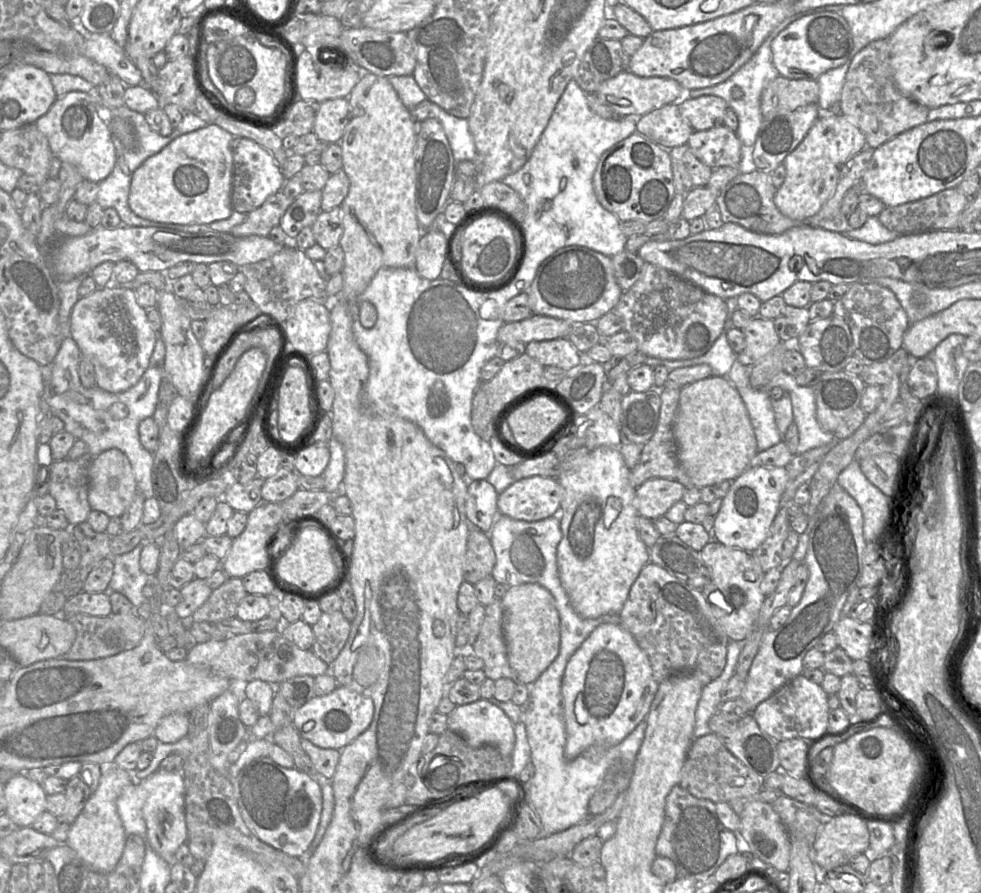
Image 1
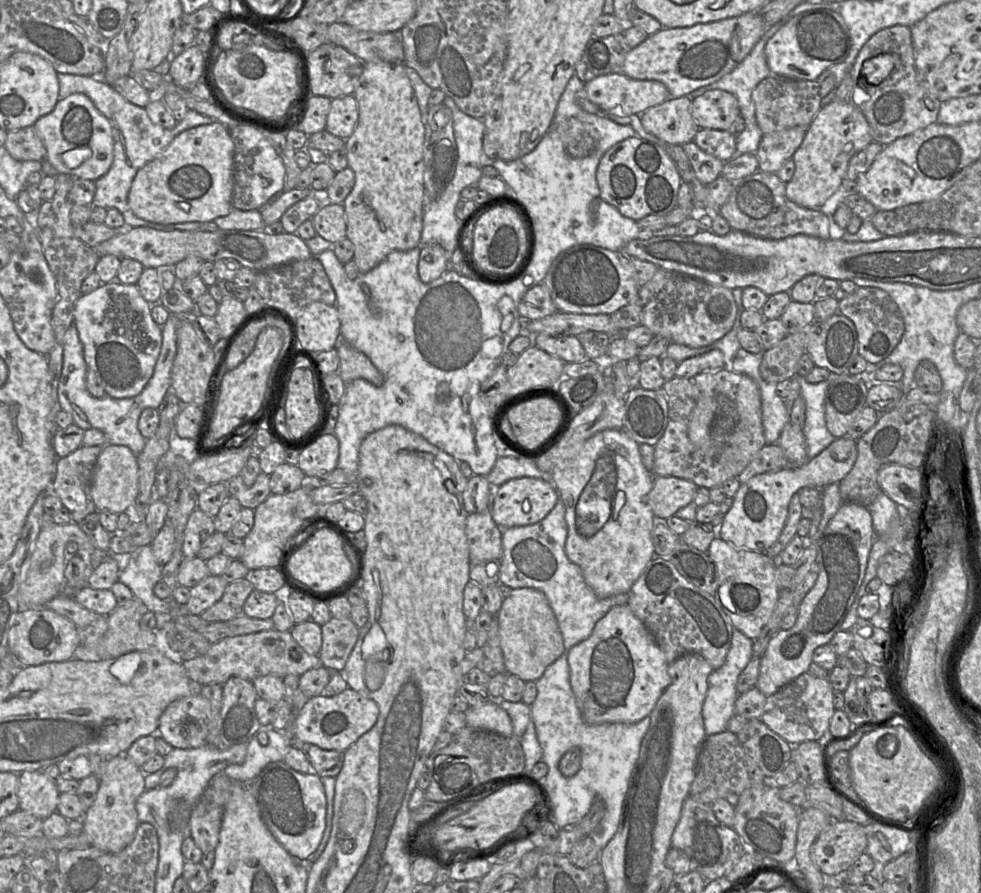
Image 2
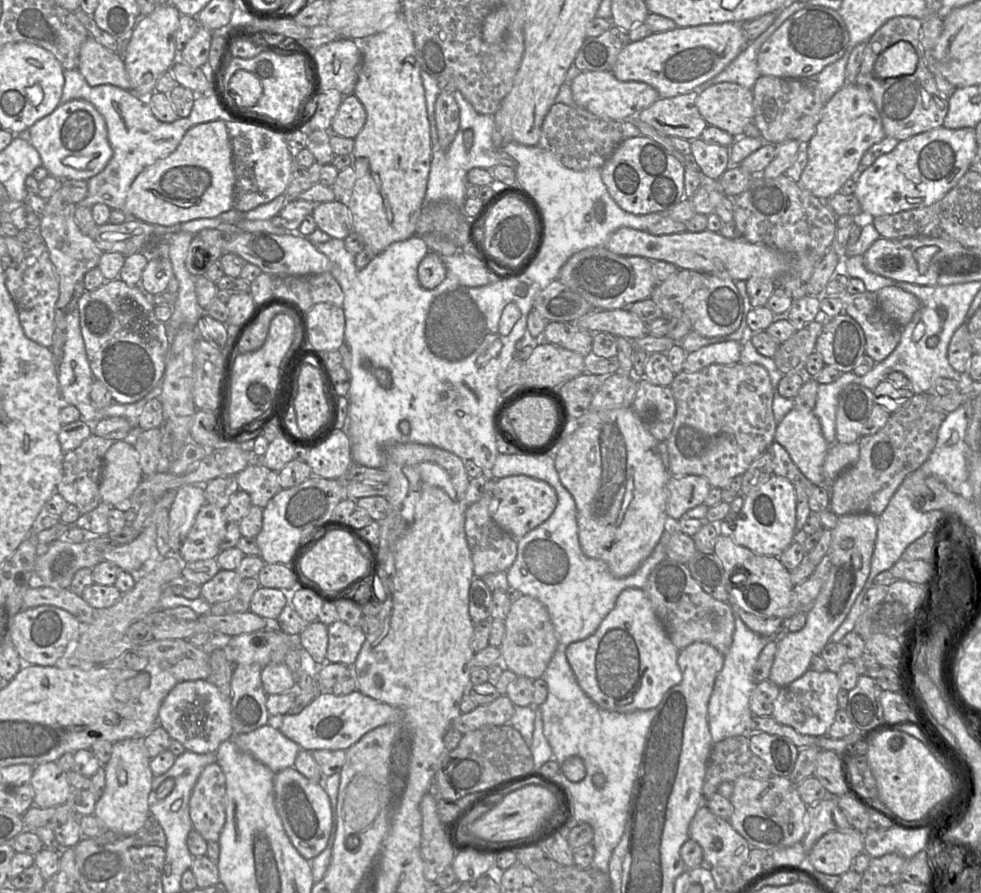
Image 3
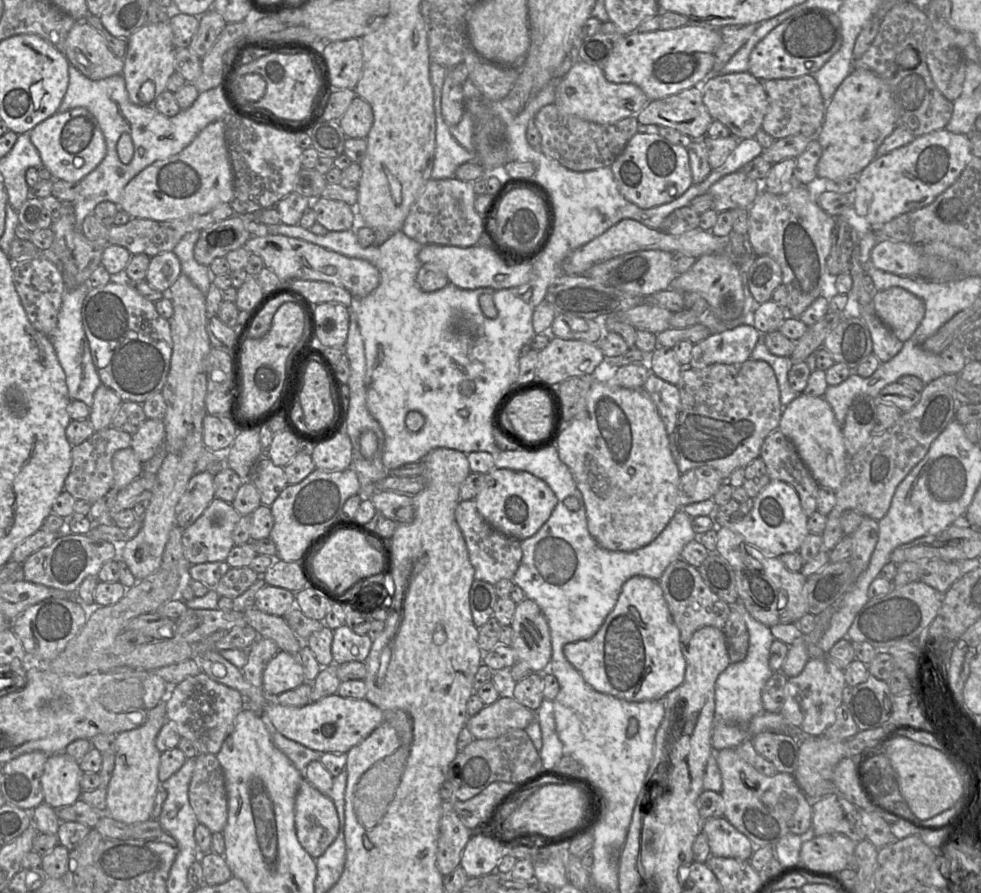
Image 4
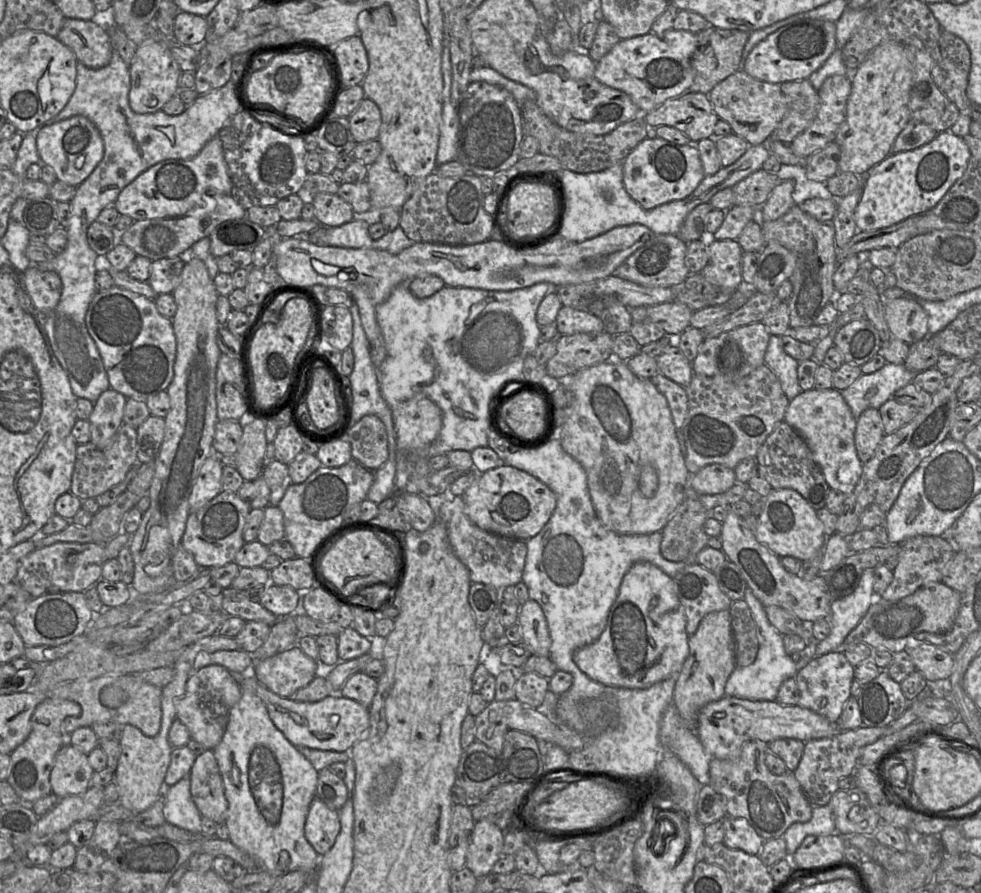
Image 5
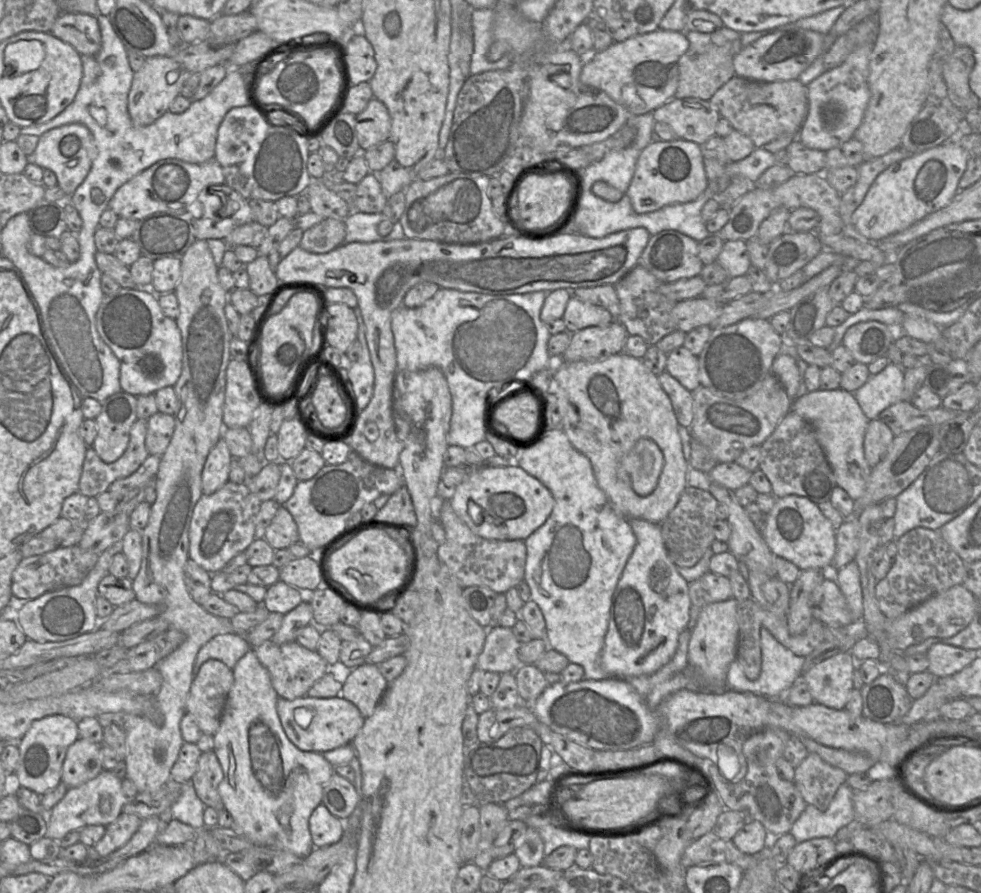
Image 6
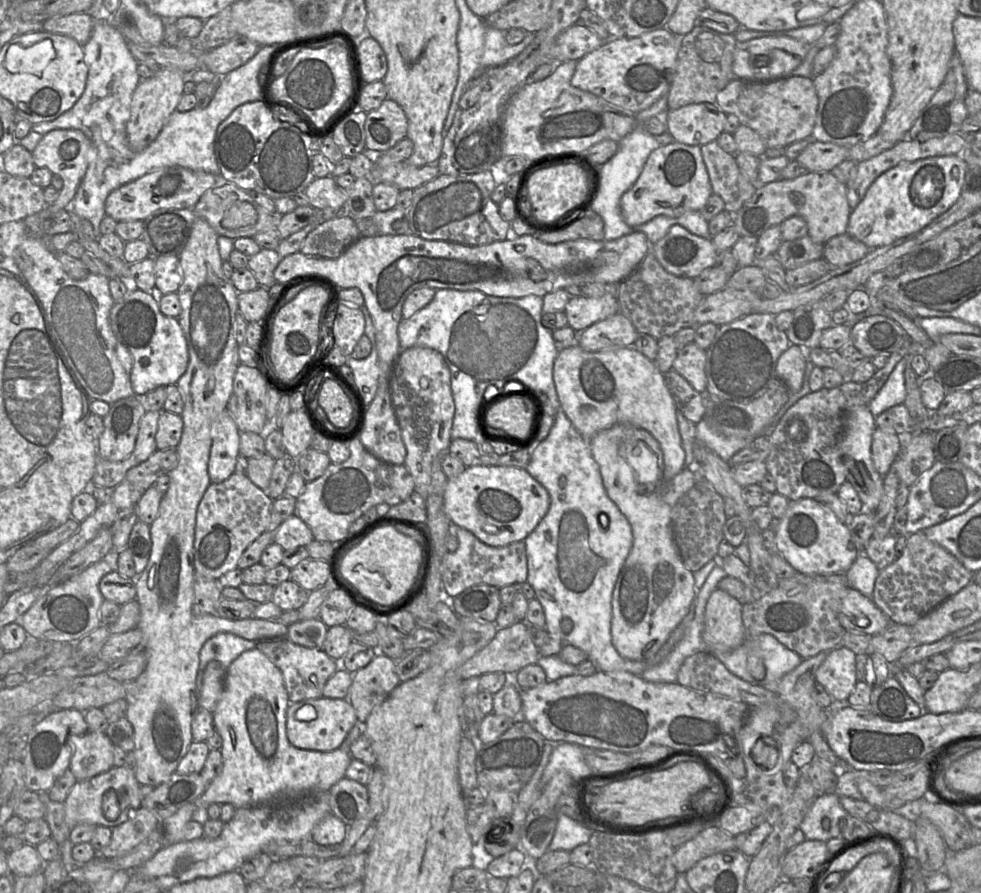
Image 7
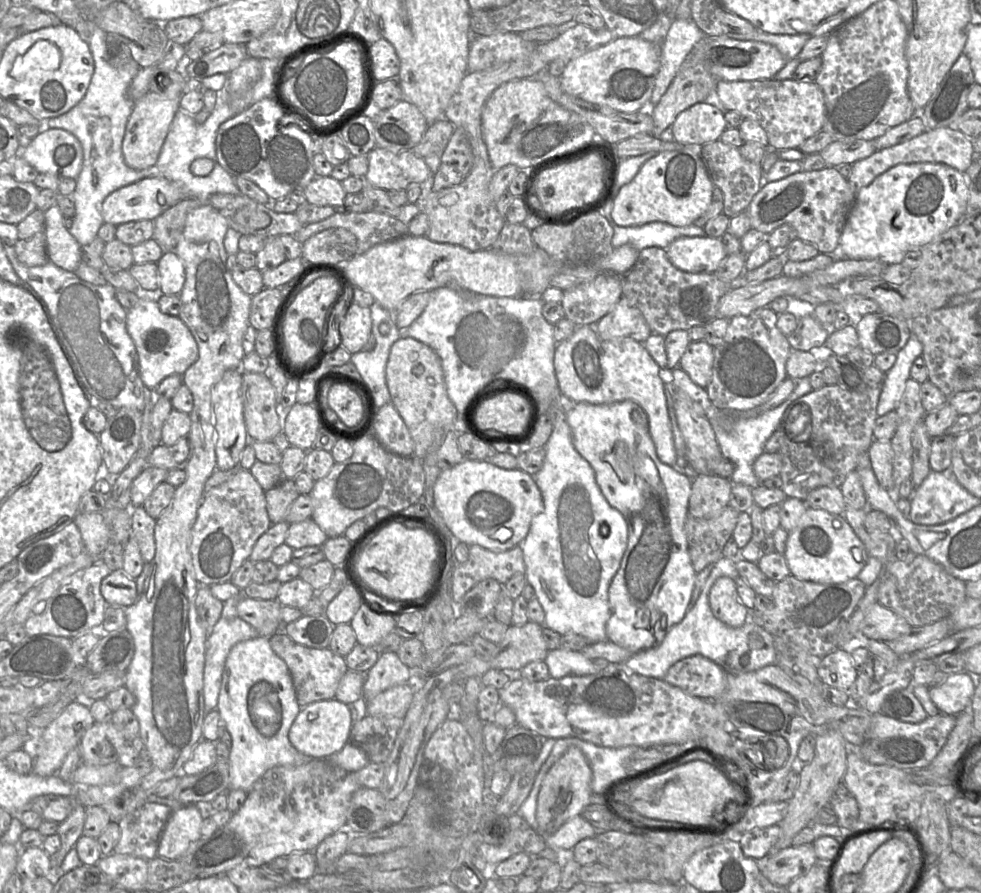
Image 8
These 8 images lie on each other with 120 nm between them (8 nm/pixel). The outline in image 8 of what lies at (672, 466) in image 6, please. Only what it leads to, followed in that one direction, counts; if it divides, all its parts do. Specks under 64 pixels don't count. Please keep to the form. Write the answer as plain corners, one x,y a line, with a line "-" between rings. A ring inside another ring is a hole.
595,325
579,326
568,339
557,344
554,367
561,393
573,403
611,404
624,400
637,403
647,415
649,432
659,459
669,466
676,465
664,370
643,343
631,338
605,341
599,337

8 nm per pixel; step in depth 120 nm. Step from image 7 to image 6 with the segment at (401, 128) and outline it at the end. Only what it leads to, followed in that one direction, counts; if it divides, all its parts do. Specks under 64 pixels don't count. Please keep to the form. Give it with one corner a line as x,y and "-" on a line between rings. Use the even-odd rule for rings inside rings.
372,98
365,110
356,115
356,131
361,152
389,140
391,117
386,105

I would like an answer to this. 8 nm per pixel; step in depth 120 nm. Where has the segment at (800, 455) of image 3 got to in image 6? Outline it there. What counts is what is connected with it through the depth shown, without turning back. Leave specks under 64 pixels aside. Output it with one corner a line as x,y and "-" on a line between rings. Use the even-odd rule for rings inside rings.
842,388
808,392
792,402
791,410
813,427
816,439
832,467
837,486
843,488
854,501
858,500
868,486
872,468
867,463
864,453
864,437
870,420
863,413
854,394

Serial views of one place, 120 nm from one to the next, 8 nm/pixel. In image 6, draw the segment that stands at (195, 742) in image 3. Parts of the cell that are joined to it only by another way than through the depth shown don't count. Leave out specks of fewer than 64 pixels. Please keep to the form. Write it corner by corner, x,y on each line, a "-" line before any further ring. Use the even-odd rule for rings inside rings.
209,659
202,664
192,681
186,700
186,713
194,717
203,734
214,736
219,729
227,696
234,682
232,670
220,660

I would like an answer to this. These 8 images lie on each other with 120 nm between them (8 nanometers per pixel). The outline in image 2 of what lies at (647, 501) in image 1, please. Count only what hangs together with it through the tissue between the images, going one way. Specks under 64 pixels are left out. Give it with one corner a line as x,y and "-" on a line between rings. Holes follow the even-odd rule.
656,476
647,500
656,519
666,520
693,502
698,486
686,479

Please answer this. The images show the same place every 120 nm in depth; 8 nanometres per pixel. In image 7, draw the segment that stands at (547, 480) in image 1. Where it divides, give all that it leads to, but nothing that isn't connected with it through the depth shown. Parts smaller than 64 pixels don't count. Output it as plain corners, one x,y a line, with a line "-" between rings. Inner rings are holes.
471,465
457,477
448,480
444,493
444,509
451,523
470,531
492,547
524,541
546,515
549,507
547,490
526,469
512,466

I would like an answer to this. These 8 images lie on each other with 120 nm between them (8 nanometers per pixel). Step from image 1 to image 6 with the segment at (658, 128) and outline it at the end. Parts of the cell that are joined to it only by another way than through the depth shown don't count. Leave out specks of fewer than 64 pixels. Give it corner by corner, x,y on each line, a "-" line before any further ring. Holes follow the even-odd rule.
672,98
653,112
656,122
668,124
678,139
704,145
716,135
720,114
710,101
700,98

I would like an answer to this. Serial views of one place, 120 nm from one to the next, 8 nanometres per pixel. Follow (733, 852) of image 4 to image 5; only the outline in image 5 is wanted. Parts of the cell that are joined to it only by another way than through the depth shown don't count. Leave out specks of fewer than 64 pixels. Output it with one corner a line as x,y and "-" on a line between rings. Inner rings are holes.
723,818
725,835
723,844
730,849
739,849
750,855
758,855
764,840
743,818

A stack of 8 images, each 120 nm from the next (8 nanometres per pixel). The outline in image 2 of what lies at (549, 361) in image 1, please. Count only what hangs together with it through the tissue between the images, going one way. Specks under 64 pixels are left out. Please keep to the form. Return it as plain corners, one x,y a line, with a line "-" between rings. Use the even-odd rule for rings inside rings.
539,333
534,335
534,344
565,363
579,363
587,358
585,350
576,336
551,336

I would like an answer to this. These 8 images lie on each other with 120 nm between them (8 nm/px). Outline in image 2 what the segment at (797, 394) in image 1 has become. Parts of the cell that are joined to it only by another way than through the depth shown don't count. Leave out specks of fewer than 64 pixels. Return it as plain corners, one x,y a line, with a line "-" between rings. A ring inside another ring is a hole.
802,376
792,378
799,382
801,397
806,404
803,433
809,460
819,455
835,438
827,429
825,420
825,394
828,381
809,383

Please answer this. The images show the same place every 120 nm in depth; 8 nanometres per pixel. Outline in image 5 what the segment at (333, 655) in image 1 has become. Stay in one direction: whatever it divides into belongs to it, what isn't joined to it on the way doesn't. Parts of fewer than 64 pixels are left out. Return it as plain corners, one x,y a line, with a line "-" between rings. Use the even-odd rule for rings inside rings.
353,627
345,628
338,635
338,656
340,661
348,661
364,654
372,658
382,658
382,647
379,638
370,639
360,635

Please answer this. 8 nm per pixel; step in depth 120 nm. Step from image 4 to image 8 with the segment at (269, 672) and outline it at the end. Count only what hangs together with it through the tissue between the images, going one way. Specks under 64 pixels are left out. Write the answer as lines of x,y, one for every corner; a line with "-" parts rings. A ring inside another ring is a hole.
282,630
272,634
269,642
273,651
285,661
289,668
301,707
335,698
339,682
348,671
345,657
335,654
329,648
311,648
301,645

